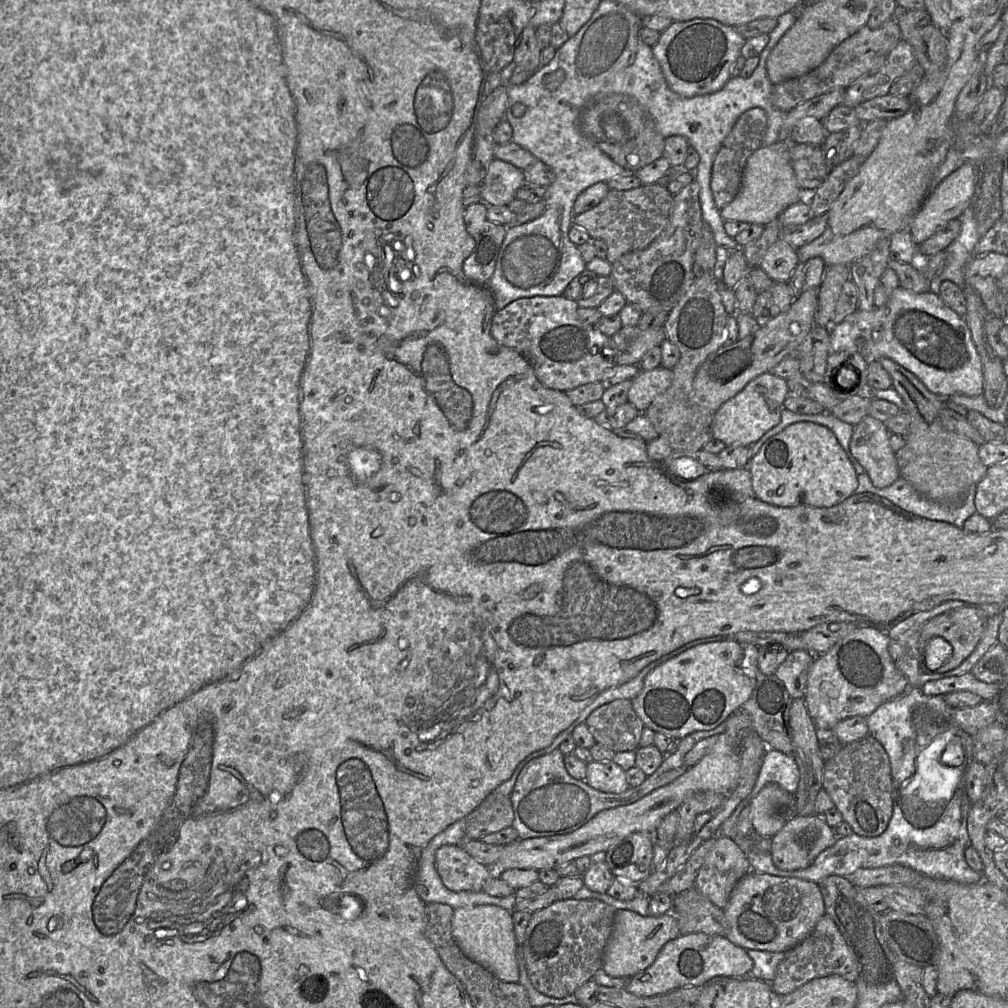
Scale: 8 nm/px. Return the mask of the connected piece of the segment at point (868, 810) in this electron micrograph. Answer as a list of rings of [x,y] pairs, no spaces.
[[[868,734],[859,740],[843,745],[834,757],[825,761],[823,788],[841,812],[843,819],[850,824],[856,834],[875,837],[887,829],[893,814],[891,764],[885,748],[872,735]]]

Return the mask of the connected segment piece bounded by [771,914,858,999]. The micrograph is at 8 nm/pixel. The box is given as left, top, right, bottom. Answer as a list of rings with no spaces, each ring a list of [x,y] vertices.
[[[825,914],[808,937],[785,952],[783,959],[777,966],[771,987],[777,999],[791,993],[812,979],[830,975],[839,975],[848,981],[855,982],[858,978],[858,967],[856,957],[836,923]]]

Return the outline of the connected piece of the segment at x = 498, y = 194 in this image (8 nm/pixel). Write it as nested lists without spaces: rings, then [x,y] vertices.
[[[494,158],[480,187],[481,199],[487,206],[508,205],[525,183],[523,170]]]

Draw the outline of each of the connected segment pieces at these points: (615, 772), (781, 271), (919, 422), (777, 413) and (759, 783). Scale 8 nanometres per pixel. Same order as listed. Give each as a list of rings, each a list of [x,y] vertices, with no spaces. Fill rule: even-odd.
[[[611,761],[587,764],[586,780],[591,787],[605,793],[622,793],[629,787],[626,771]]]
[[[779,238],[769,247],[759,268],[774,282],[787,283],[798,265],[797,249]]]
[[[880,358],[877,361],[890,374],[891,387],[903,399],[906,411],[910,416],[910,427],[905,437],[905,445],[895,453],[900,478],[905,479],[916,491],[935,502],[960,505],[964,500],[964,495],[985,477],[988,469],[979,458],[979,445],[965,436],[946,430],[942,426],[940,411],[946,406],[947,398],[939,397],[930,392],[912,372],[894,361],[888,358]]]
[[[771,371],[757,376],[714,413],[711,424],[712,437],[722,441],[726,446],[749,447],[779,424],[783,403],[789,394],[786,379],[776,376]]]
[[[767,749],[762,759],[758,778],[749,797],[739,803],[731,816],[735,816],[738,820],[741,811],[749,803],[749,800],[755,797],[767,784],[777,783],[794,794],[798,789],[799,780],[799,768],[792,754],[783,753],[777,749]]]

